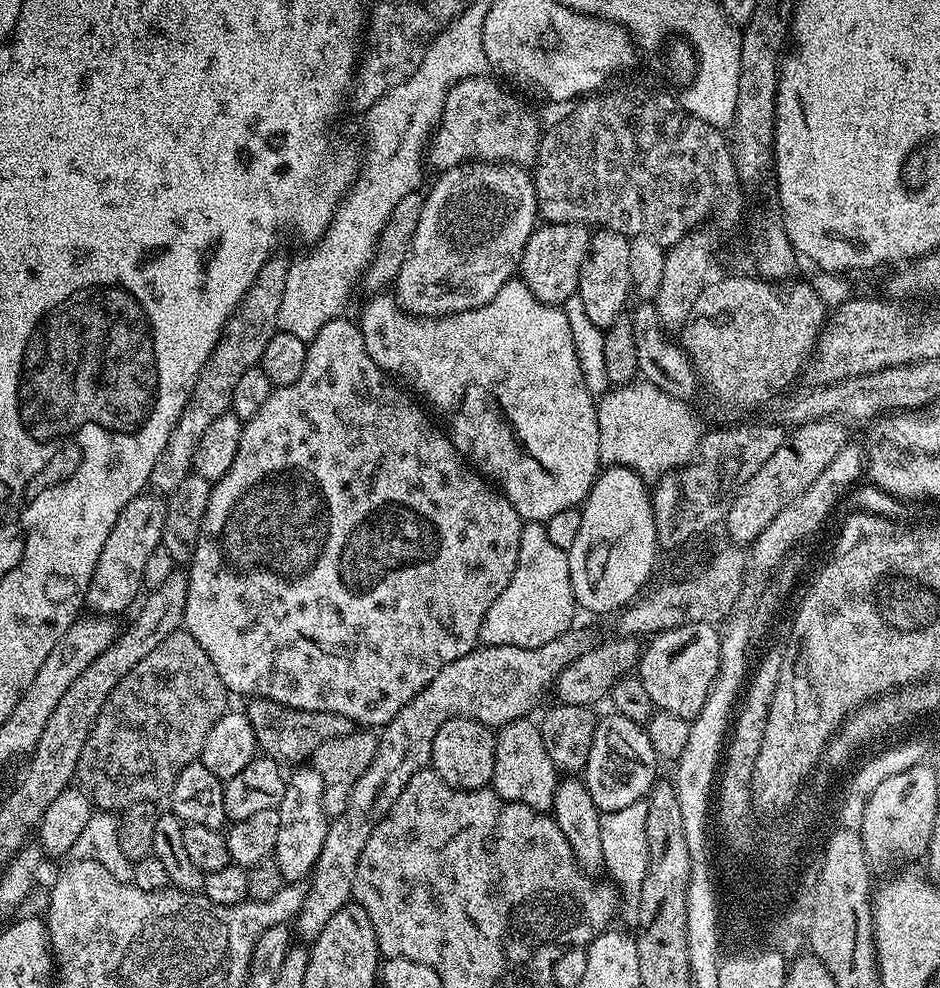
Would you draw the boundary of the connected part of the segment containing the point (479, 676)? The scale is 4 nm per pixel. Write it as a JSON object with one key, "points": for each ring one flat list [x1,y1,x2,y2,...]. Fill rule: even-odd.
{"points":[[566,631,557,640,533,648,509,644,478,646,470,654,462,654,462,658,454,658,454,662,442,666,424,689,414,694,395,718,384,725,376,742,374,762,358,778,346,810,328,825,322,854,318,854,318,862,312,867,304,901,294,921,296,936,300,935,304,942,316,940,326,922,352,900,354,870,358,870,358,858,362,858,370,834,374,834,378,822,398,802,398,794,402,794,406,782,431,765,434,734,438,734,442,725,454,718,466,718,499,730,505,724,525,719,550,692,562,670,593,647,594,640,576,631]]}

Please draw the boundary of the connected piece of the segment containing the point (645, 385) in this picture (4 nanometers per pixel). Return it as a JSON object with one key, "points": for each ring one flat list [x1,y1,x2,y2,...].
{"points":[[643,378,609,389,597,399,596,406,600,460,634,470,648,482,659,480,674,468,683,468,695,459,702,435,688,407,687,401,674,398]]}

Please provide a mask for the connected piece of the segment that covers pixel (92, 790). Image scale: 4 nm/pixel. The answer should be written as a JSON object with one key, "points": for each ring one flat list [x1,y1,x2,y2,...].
{"points":[[188,631,172,632,162,638,162,642,158,642,158,646,154,646,154,650,150,650,150,654,146,654,146,658,118,682,118,686,114,686,110,698,106,698,106,706,102,706,78,758,75,779,79,787,102,812,119,813,135,804,156,804,163,796,164,799,171,797,178,774,199,761,206,734,210,734,214,722,229,711,228,699,229,690,222,678,218,678,210,654,194,642]]}

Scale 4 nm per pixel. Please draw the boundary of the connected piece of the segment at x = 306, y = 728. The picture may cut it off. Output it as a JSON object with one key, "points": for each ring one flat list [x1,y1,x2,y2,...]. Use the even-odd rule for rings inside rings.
{"points":[[273,700,247,701,246,715,250,727,254,729,257,749,267,759,276,761,281,766,300,766,305,763,322,746,322,742,330,742,334,738,342,738,354,730,353,722,342,714,329,712,307,712,297,708,285,708,283,704]]}

